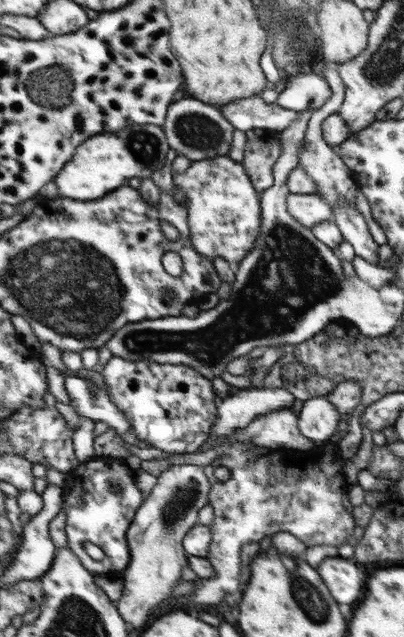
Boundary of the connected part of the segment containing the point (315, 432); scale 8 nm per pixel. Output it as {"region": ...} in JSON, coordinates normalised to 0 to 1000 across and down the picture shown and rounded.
{"region":[[[809,622],[775,623],[740,634],[740,678],[777,697],[827,691],[837,669],[849,664],[839,642]]]}

